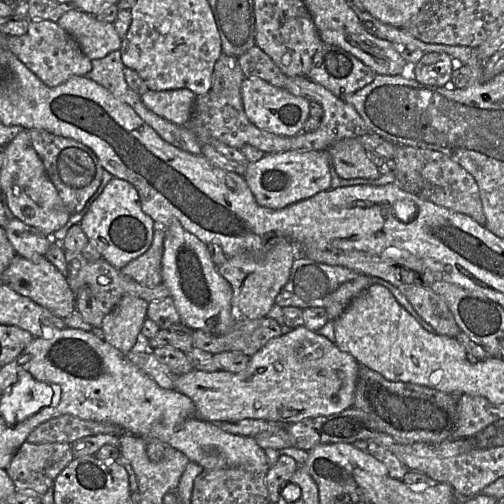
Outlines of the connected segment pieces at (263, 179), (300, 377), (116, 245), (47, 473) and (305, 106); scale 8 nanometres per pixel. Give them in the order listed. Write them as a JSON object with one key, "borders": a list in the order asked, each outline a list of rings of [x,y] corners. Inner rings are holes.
{"borders":[[[[208,140],[203,144],[212,145],[227,159],[246,165],[243,175],[257,203],[271,209],[282,209],[291,204],[308,199],[319,192],[331,189],[331,159],[327,151],[286,151],[265,154],[257,162],[248,162],[237,148],[218,140]]],[[[302,325],[267,342],[250,357],[244,371],[192,370],[175,378],[175,390],[188,396],[195,404],[197,416],[207,422],[261,419],[288,425],[308,418],[337,414],[352,407],[359,367],[360,363],[351,354],[341,351],[335,343]]],[[[116,177],[107,183],[93,201],[79,225],[89,241],[96,244],[102,258],[117,269],[123,268],[148,250],[158,226],[143,212],[136,188],[130,182]]],[[[24,442],[5,469],[19,491],[42,495],[74,459],[71,444]]],[[[245,77],[240,95],[250,122],[259,129],[279,136],[295,136],[301,133],[310,117],[310,101],[291,94],[286,88],[273,86],[259,77]]]]}

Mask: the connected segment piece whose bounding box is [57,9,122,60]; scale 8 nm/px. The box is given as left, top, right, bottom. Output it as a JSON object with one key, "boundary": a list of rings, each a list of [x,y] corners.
{"boundary":[[[79,9],[63,14],[58,25],[78,42],[81,50],[90,59],[100,59],[112,51],[120,50],[121,37],[113,23],[98,20],[95,15]]]}

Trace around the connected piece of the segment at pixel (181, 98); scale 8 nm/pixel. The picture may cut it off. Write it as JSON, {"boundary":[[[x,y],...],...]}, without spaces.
{"boundary":[[[189,89],[149,91],[141,95],[145,106],[156,115],[178,125],[186,126],[198,96]]]}

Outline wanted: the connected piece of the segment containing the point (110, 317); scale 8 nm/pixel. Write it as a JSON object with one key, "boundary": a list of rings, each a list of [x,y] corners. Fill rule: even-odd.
{"boundary":[[[124,296],[102,321],[104,340],[129,355],[141,344],[140,331],[147,318],[148,302],[132,296]]]}

